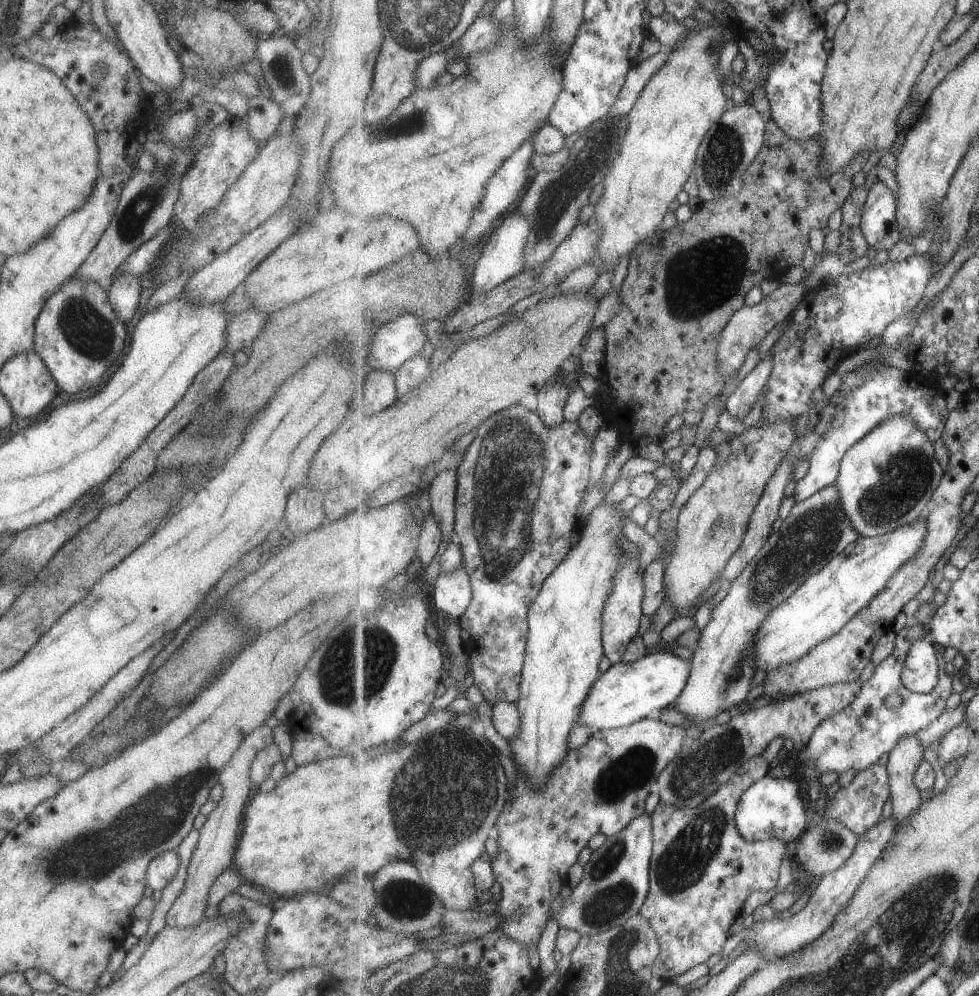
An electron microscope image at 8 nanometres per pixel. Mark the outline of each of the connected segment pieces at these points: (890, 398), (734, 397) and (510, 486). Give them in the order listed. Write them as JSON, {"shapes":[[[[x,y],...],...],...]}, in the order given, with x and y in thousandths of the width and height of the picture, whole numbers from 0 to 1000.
{"shapes":[[[[894,362],[879,365],[876,369],[883,372],[885,381],[878,388],[856,394],[858,403],[854,406],[854,418],[840,441],[832,446],[824,476],[813,484],[810,497],[813,505],[822,503],[855,484],[863,456],[885,440],[895,428],[899,428],[911,419],[921,417],[928,420],[939,433],[947,436],[951,445],[961,441],[965,434],[965,426],[970,420],[969,406],[967,406],[969,396],[961,386],[953,386],[941,380],[942,378],[937,373],[921,373],[918,369],[896,365]]],[[[785,351],[781,355],[781,359],[763,376],[750,394],[745,397],[742,403],[742,412],[745,416],[756,422],[765,412],[771,410],[773,398],[782,390],[791,368],[791,355]]],[[[525,407],[517,412],[507,415],[488,430],[488,435],[483,441],[481,448],[477,450],[477,456],[473,456],[467,470],[468,494],[466,499],[466,542],[472,551],[476,574],[480,579],[484,598],[477,613],[470,619],[470,637],[476,655],[480,660],[481,676],[484,681],[488,696],[493,699],[504,710],[512,705],[528,706],[531,701],[531,689],[533,687],[533,672],[537,663],[537,648],[541,633],[541,611],[553,595],[555,586],[563,576],[567,575],[572,567],[581,559],[585,549],[585,536],[593,534],[596,526],[591,522],[591,506],[596,504],[602,474],[605,471],[608,439],[600,436],[589,422],[577,422],[571,427],[561,429],[554,424],[553,417],[549,412],[540,412],[538,408]]]]}

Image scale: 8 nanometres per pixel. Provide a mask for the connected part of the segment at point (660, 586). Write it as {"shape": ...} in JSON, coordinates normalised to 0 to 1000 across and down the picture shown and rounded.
{"shape":[[[674,561],[666,563],[659,571],[659,598],[657,598],[657,617],[665,620],[673,608],[681,603],[677,568]]]}

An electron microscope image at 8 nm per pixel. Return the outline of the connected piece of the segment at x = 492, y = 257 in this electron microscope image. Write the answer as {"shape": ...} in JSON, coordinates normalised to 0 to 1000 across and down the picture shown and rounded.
{"shape":[[[529,210],[520,213],[514,221],[512,227],[499,238],[490,260],[483,269],[482,281],[479,285],[481,295],[479,301],[485,298],[493,298],[513,284],[519,283],[522,279],[529,277],[535,269],[535,250],[541,235],[542,227],[537,221],[535,214]]]}

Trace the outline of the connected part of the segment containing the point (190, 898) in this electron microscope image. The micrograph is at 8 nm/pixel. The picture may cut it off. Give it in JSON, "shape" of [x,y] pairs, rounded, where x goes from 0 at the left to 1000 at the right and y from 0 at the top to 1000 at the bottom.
{"shape":[[[269,727],[266,731],[252,737],[246,748],[238,755],[236,762],[225,774],[223,787],[227,790],[227,801],[222,810],[211,819],[207,830],[202,833],[202,845],[196,854],[193,868],[190,872],[190,882],[186,896],[181,900],[173,915],[169,918],[169,927],[173,931],[199,931],[209,922],[209,913],[212,908],[212,897],[220,882],[239,867],[241,857],[242,831],[244,822],[248,821],[246,813],[250,809],[253,795],[256,794],[255,766],[260,757],[278,746],[278,733]]]}

